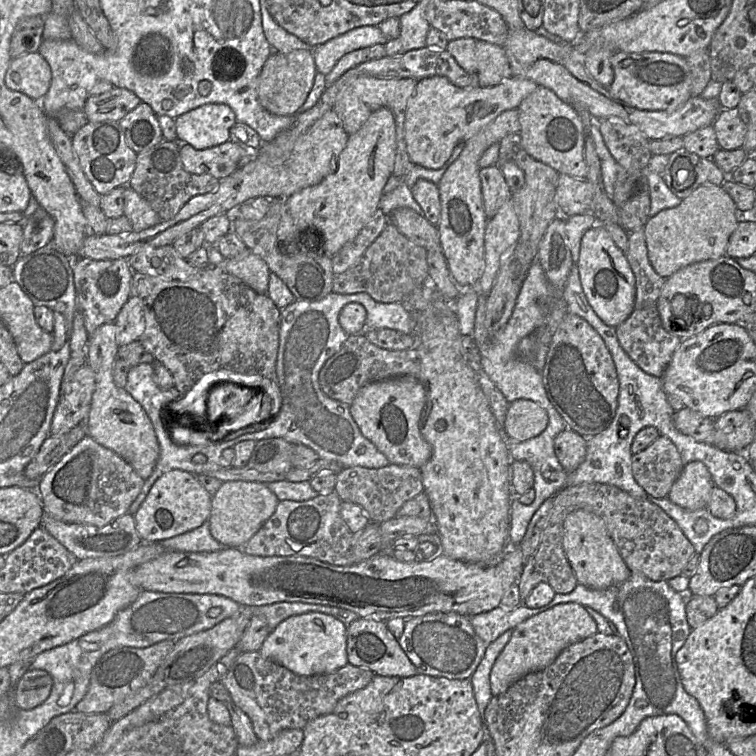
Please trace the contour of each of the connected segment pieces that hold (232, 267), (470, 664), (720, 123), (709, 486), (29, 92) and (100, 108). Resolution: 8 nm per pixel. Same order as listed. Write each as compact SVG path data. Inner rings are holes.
M247 250L240 256L224 260L222 268L258 294L267 295L271 272L267 263L258 255Z
M443 612L404 620L404 631L397 641L416 667L417 674L470 680L487 645L474 631L469 617L455 612Z
M722 109L712 123L720 149L735 150L742 148L747 125L742 121L739 110Z
M700 461L689 462L673 484L668 499L689 511L708 507L715 484L707 467Z
M38 51L12 58L5 74L5 84L39 102L51 84L50 66Z
M113 87L100 95L89 95L83 111L88 122L120 121L141 102L133 92Z

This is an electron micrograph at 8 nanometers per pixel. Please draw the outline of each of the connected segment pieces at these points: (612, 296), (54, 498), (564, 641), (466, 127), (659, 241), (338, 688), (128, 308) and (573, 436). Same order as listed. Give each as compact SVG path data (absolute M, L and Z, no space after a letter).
M600 222L587 230L580 242L577 262L580 282L586 299L596 315L610 327L616 328L632 313L635 303L635 277L626 258Z
M86 435L39 479L36 491L51 517L105 526L128 512L144 482L125 459Z
M575 602L557 604L526 619L513 629L510 640L493 664L490 673L491 694L500 695L528 673L548 667L565 648L597 631L596 622L585 607Z
M443 76L418 81L408 99L405 118L404 140L411 163L427 169L441 168L456 145L465 143L504 111L517 109L538 86L522 77L512 77L487 88L460 88Z
M721 186L698 187L677 207L662 210L647 220L644 236L653 269L666 279L688 265L726 255L729 238L741 218L734 201Z
M251 651L238 656L221 682L249 717L258 739L269 741L282 730L303 728L308 722L332 713L340 699L366 687L374 676L373 671L350 663L333 673L300 676L266 660L259 651Z
M138 297L128 299L117 315L114 326L119 346L138 341L145 329L143 304Z
M566 428L556 436L554 450L563 469L571 473L586 459L586 440L577 432Z

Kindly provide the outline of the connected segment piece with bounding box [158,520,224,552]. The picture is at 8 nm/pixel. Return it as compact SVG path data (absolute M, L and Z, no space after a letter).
M208 520L196 529L158 542L165 550L214 552L224 548L210 533Z

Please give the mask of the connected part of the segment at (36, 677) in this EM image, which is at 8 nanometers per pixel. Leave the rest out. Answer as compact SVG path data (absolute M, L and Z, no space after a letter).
M29 669L18 681L14 691L14 702L23 710L41 705L50 695L52 676L45 670Z

